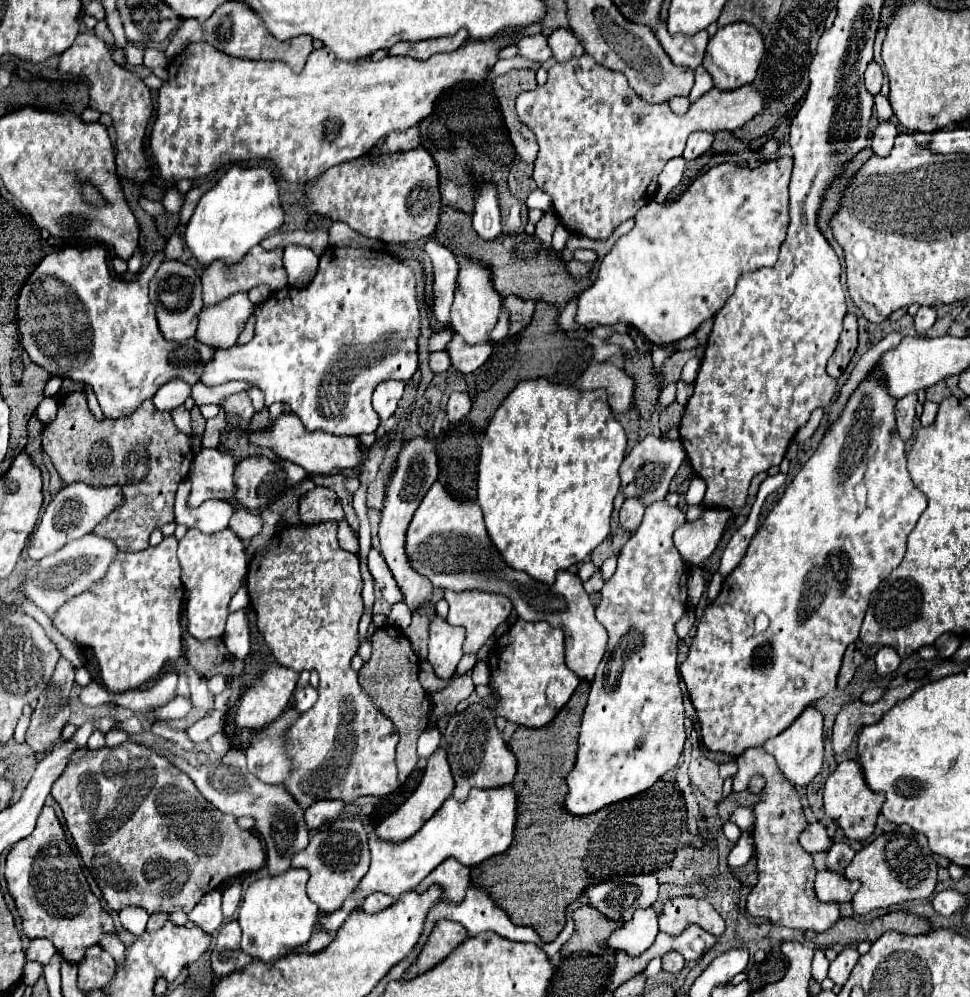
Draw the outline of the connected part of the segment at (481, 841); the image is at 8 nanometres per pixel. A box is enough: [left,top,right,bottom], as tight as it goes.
[317,784,519,934]

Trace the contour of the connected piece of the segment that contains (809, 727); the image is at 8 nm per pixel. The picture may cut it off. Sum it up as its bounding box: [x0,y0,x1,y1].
[763,706,823,786]

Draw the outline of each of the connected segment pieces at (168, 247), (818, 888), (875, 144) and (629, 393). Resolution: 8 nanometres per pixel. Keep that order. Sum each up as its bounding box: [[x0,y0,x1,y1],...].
[[163,232,183,260],[815,870,859,902],[871,122,897,158],[581,362,635,414]]

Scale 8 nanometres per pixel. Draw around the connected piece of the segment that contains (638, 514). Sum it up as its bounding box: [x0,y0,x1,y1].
[619,500,645,532]

